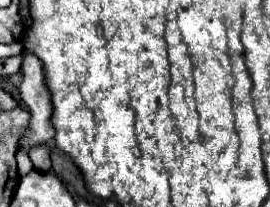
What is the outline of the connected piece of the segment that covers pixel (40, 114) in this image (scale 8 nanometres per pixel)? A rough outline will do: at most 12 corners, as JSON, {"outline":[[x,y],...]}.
{"outline":[[27,54],[17,84],[29,106],[29,132],[16,152],[20,177],[34,169],[28,151],[55,136],[43,64]]}

